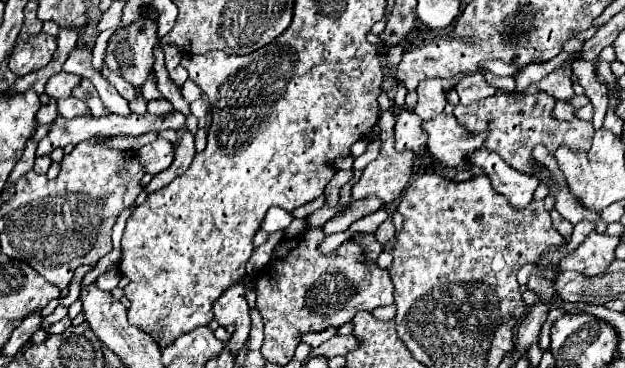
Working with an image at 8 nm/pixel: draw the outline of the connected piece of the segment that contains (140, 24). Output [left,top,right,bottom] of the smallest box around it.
[105,18,157,88]

